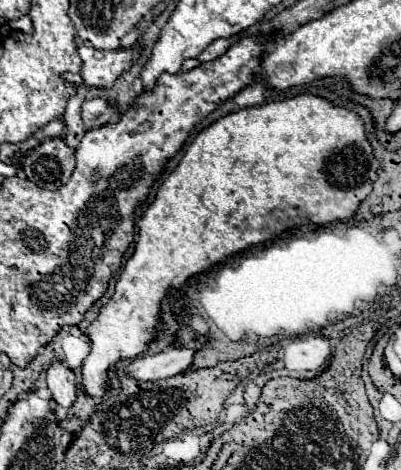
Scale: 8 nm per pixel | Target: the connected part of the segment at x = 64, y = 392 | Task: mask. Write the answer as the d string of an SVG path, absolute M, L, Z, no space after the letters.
M61 362L53 364L47 370L47 386L53 394L53 400L61 408L71 408L77 400L77 384L75 384L75 374Z

